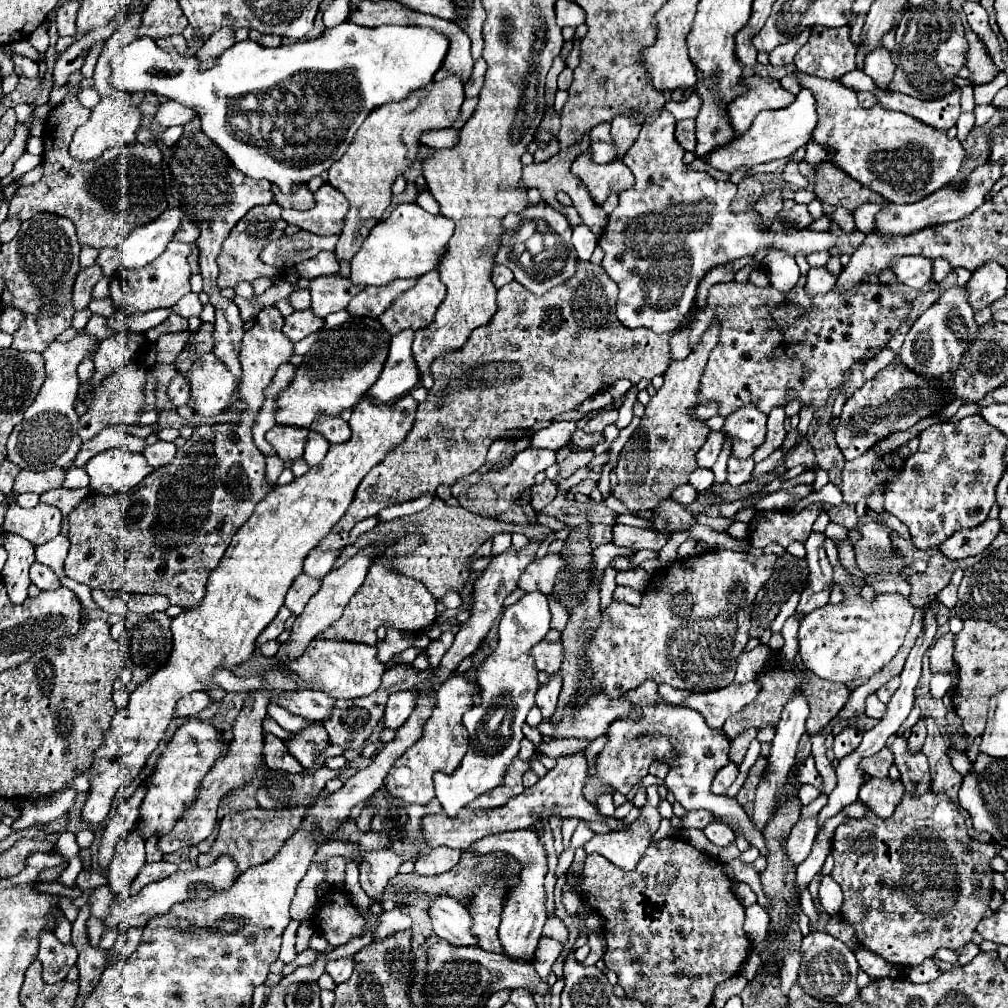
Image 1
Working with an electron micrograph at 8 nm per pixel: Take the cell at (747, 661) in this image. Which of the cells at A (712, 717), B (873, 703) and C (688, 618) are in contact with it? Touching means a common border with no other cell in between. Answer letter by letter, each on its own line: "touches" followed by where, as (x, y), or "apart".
A: touches (745, 682)
B: apart
C: touches (736, 664)

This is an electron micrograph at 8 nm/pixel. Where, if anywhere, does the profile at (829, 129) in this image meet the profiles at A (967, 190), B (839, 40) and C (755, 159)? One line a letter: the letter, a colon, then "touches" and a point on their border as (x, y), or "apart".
A: touches (921, 198)
B: touches (815, 76)
C: touches (815, 109)

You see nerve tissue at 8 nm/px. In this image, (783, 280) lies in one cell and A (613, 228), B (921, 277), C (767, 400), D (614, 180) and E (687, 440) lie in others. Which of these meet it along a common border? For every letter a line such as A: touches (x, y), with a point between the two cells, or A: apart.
A: touches (784, 252)
B: apart
C: touches (779, 290)
D: apart
E: apart

